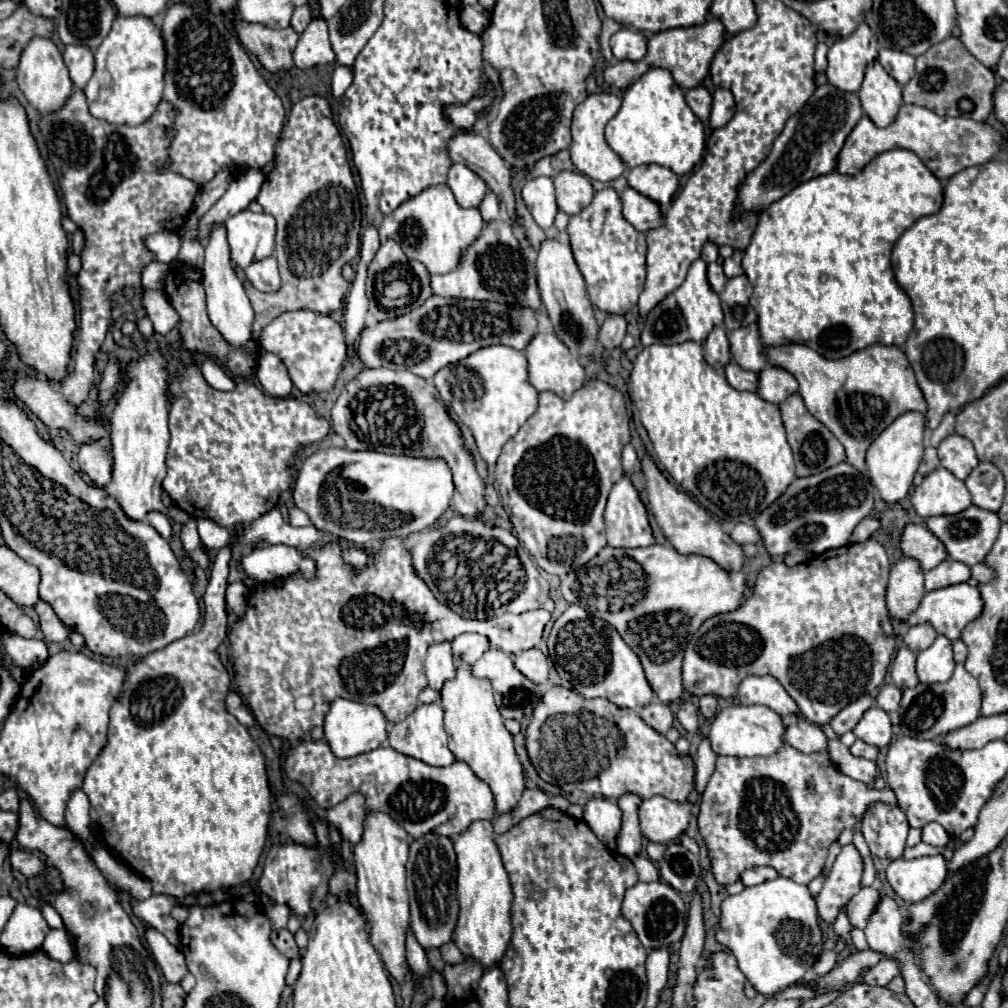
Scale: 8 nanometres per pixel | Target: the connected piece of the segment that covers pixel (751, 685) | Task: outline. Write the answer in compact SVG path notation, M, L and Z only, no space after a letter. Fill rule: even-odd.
M748 676L738 688L740 704L760 704L772 708L780 716L796 714L798 704L788 696L782 684L774 676Z

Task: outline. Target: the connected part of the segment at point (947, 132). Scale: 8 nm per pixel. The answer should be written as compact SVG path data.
M904 104L898 112L898 118L886 128L878 128L872 124L868 116L862 116L852 134L846 138L846 144L838 156L836 170L842 174L858 174L878 154L894 148L904 148L914 152L922 162L936 160L936 170L930 172L938 180L946 180L968 166L986 164L988 160L994 160L996 154L1000 152L1000 146L1002 146L1002 134L994 130L988 122L938 116L928 108Z

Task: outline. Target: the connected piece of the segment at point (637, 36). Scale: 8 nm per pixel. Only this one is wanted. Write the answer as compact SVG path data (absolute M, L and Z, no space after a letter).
M620 28L610 38L610 46L616 60L642 60L646 56L646 44L646 36L632 28Z

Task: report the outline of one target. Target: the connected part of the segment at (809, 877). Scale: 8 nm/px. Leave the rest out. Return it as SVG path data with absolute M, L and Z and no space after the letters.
M784 744L766 758L718 756L698 814L712 874L718 884L726 886L734 884L746 868L770 866L780 876L810 884L824 868L828 846L844 828L852 830L864 816L864 808L876 800L898 804L890 788L876 790L844 776L826 750L804 754Z

